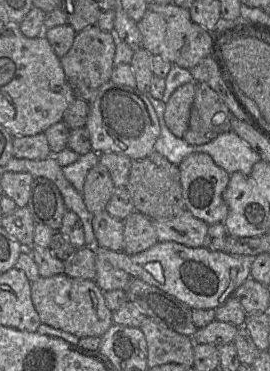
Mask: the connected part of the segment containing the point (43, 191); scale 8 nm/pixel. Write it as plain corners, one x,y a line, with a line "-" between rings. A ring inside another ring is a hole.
35,177
27,208
36,224
59,231
67,211
64,198
57,185
44,177

